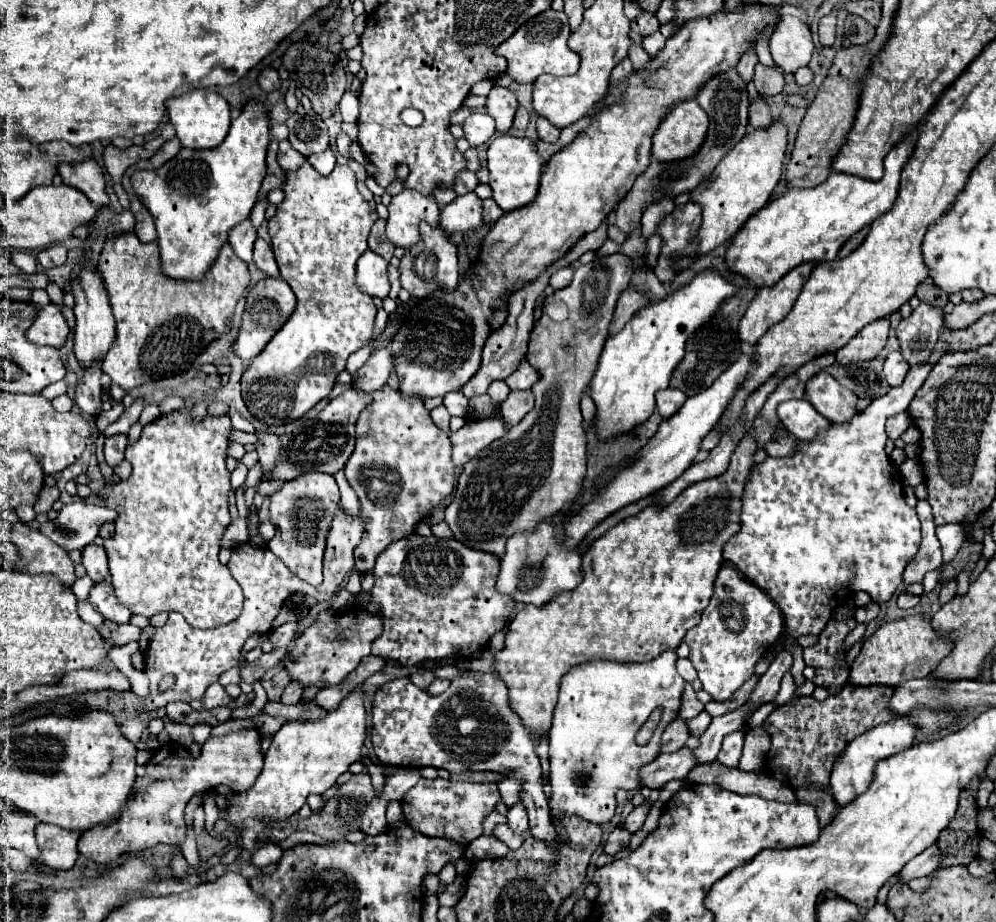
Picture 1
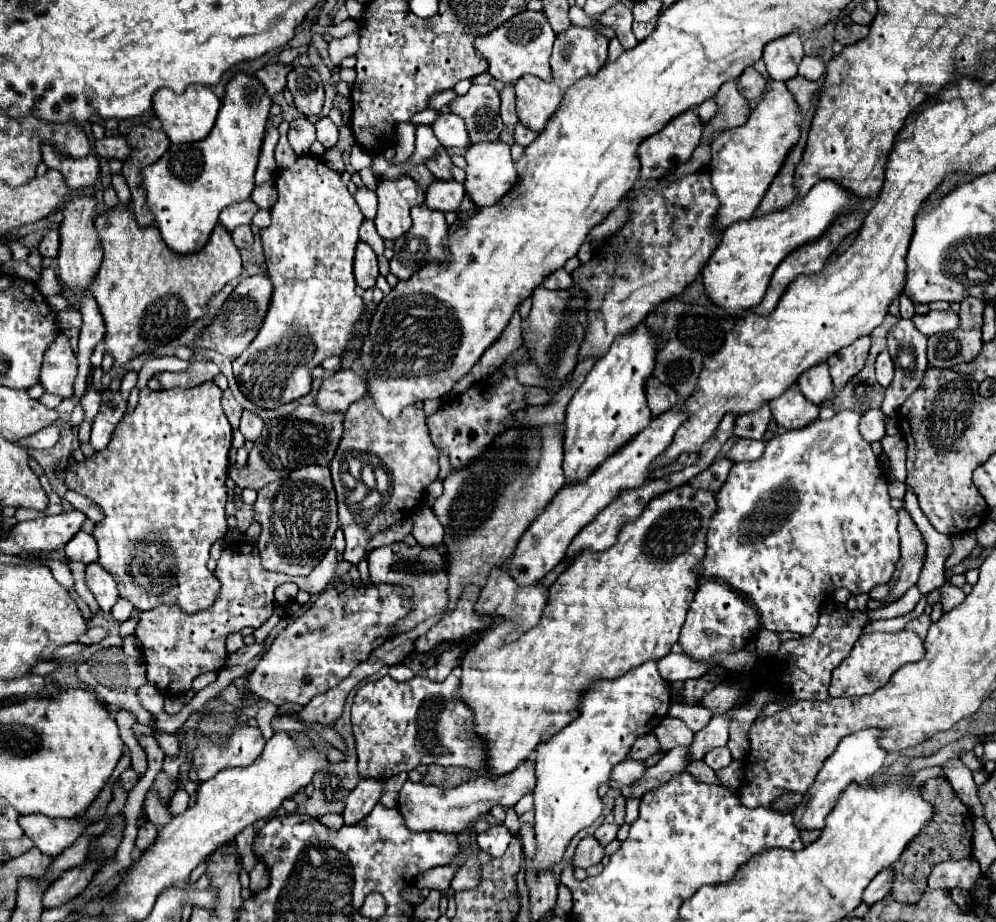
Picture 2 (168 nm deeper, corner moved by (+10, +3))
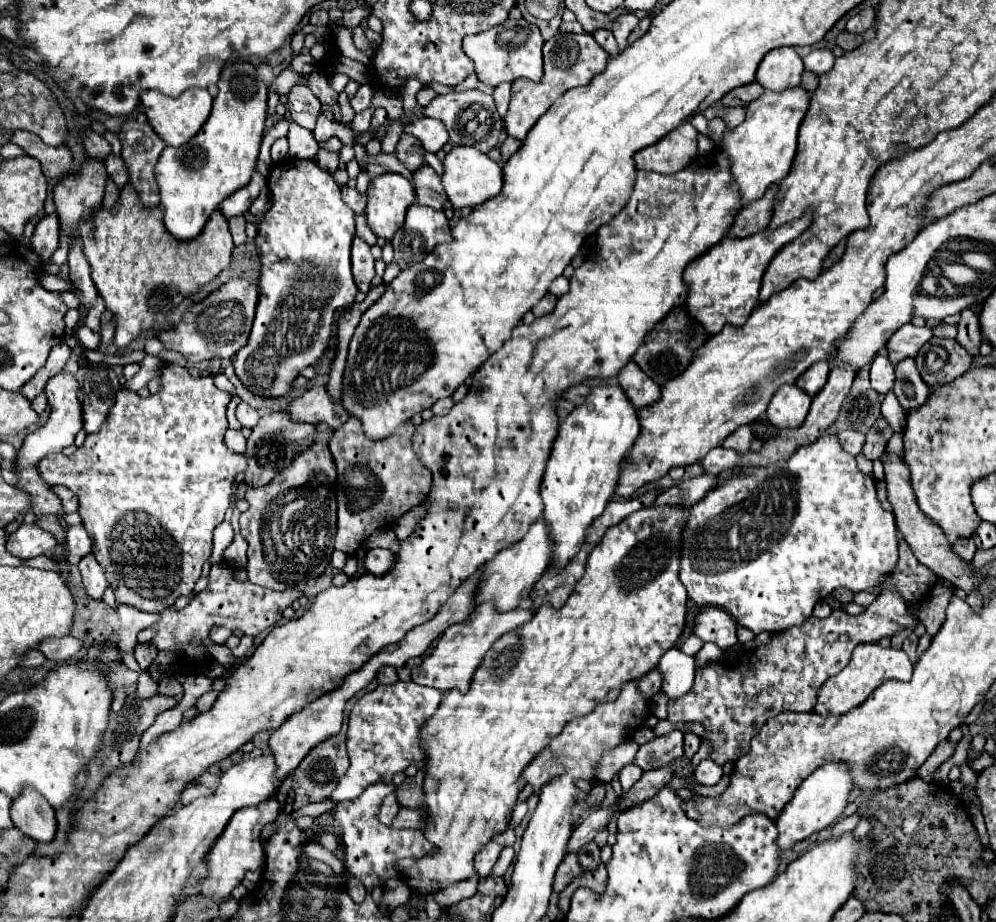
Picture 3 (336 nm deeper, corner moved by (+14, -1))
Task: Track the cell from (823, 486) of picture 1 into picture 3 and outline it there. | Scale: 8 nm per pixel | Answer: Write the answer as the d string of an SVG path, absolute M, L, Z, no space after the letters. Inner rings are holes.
M826 431L822 433L822 437L818 437L814 443L810 445L802 445L798 447L788 459L770 463L766 467L752 467L744 473L738 475L730 475L722 485L718 485L716 489L712 489L702 501L698 501L692 507L692 515L686 523L684 529L684 541L682 541L682 563L680 563L680 581L684 583L688 597L704 607L704 605L716 605L726 609L742 627L754 631L756 635L762 631L768 633L780 633L788 627L794 625L802 625L810 615L814 605L828 597L834 589L838 587L846 587L854 593L860 591L870 591L876 593L880 583L892 573L892 569L898 563L898 539L896 539L896 523L894 523L894 515L890 511L884 511L878 497L876 497L876 481L868 475L864 475L858 465L856 459L850 453L844 453L844 449L840 447L838 435L834 431Z

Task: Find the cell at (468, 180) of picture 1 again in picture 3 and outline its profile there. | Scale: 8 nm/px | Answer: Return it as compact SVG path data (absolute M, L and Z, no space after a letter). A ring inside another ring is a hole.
M402 133L400 143L396 147L396 157L410 169L416 171L420 169L424 163L424 147L420 145L420 141L416 141L416 137L412 137L410 133Z

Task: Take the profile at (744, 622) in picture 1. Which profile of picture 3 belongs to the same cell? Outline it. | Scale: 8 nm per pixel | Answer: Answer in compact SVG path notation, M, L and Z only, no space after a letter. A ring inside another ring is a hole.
M702 607L696 615L692 633L702 641L712 641L720 649L728 649L738 643L736 639L736 621L722 607Z

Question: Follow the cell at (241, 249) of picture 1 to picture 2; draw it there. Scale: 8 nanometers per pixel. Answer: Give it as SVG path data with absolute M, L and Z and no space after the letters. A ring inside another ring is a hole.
M252 199L240 201L240 203L230 205L228 209L224 209L224 211L220 213L220 223L222 223L228 231L232 231L232 229L238 227L238 225L250 223L256 211L258 211L258 205L256 205Z

